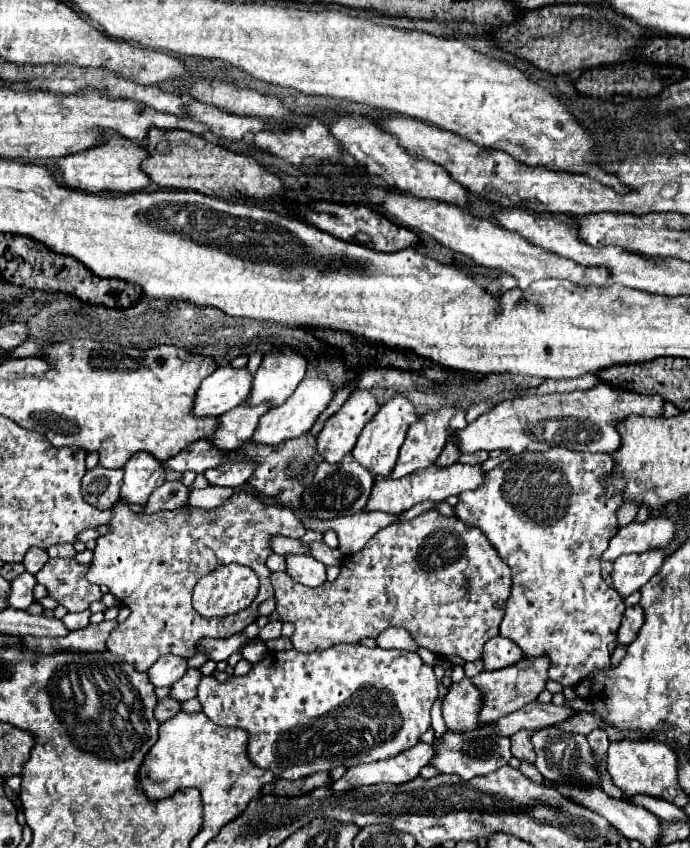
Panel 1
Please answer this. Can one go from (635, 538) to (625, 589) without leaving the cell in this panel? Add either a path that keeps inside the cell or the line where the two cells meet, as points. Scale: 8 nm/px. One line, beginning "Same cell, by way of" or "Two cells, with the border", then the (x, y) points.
Two cells, with the border (613, 562), (616, 559), (619, 559), (620, 555), (630, 553), (643, 553), (644, 551), (656, 550), (657, 548), (664, 550)

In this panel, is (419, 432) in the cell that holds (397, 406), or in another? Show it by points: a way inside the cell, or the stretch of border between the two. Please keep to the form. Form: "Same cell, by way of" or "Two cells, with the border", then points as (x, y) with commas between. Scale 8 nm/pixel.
Two cells, with the border (389, 478), (392, 469), (396, 466), (400, 449), (404, 444), (410, 425), (415, 423), (421, 416)

